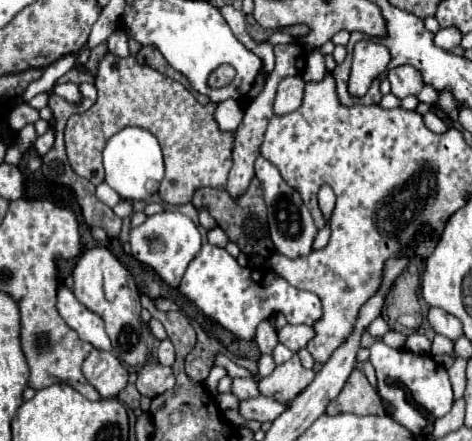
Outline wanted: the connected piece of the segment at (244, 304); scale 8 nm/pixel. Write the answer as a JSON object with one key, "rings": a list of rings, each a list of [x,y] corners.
{"rings":[[[204,243],[200,253],[188,265],[178,287],[194,305],[210,319],[226,327],[240,339],[254,339],[256,327],[268,321],[274,313],[282,313],[288,323],[314,325],[322,317],[322,303],[312,291],[294,289],[274,271],[254,271],[240,267],[238,261],[224,249]]]}

